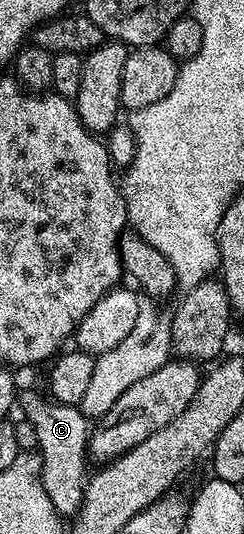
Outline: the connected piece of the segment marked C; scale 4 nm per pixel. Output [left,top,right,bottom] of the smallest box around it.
[17,389,91,516]

